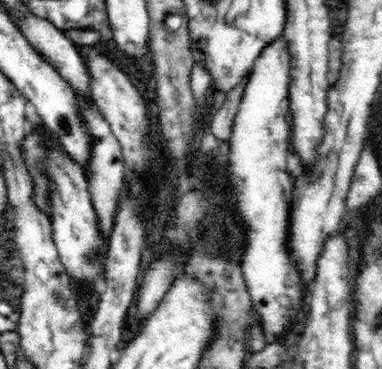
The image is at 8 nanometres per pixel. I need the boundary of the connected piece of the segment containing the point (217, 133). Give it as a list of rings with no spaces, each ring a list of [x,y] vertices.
[[[242,78],[240,84],[236,84],[230,92],[225,93],[224,104],[214,114],[208,129],[213,138],[218,140],[228,140],[230,138],[234,117],[240,104],[241,95],[244,92],[245,83],[245,78]]]

